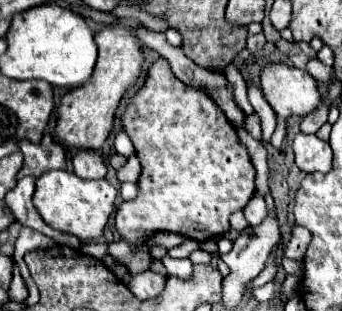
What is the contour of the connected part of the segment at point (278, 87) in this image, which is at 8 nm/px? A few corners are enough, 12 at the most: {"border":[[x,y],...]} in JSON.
{"border":[[270,63],[260,89],[278,119],[280,149],[286,119],[310,115],[322,95],[310,73]]}

